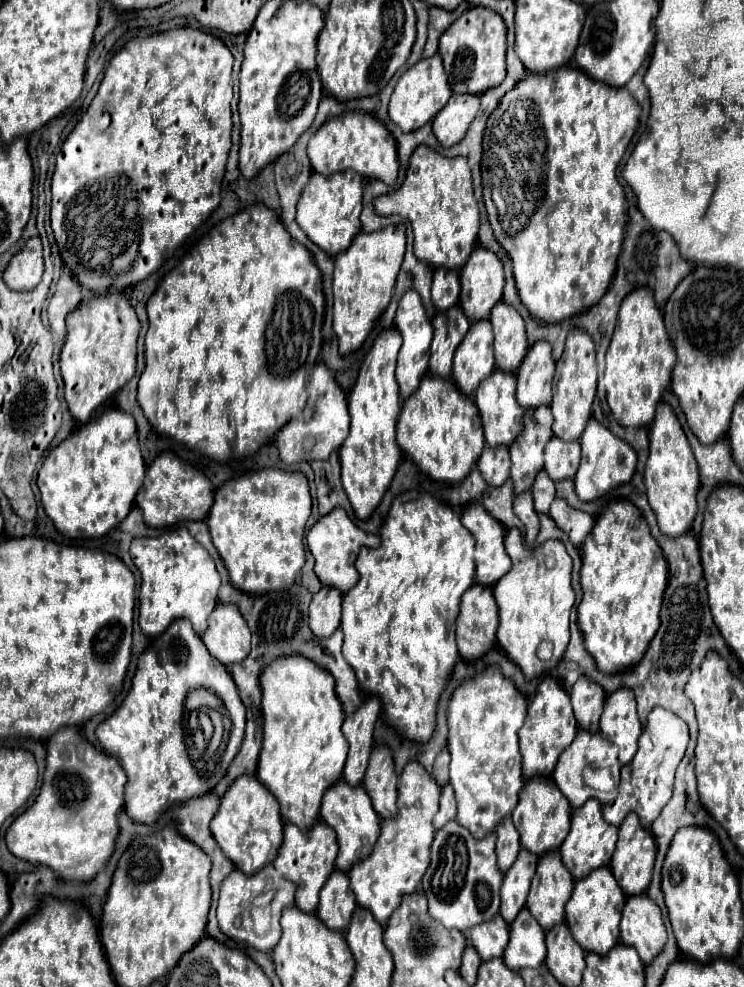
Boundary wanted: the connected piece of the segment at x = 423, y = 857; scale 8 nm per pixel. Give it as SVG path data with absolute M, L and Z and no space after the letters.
M418 762L406 764L400 776L398 792L398 816L382 820L382 832L372 854L360 864L352 866L352 870L348 872L358 906L370 908L370 912L382 926L398 908L402 896L414 892L422 882L430 860L430 844L434 840L432 818L436 814L440 798L440 788L436 786L434 778Z

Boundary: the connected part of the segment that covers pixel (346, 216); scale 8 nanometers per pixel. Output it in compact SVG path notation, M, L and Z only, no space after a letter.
M342 172L332 176L314 174L300 196L296 222L304 234L314 240L314 244L324 248L330 256L336 256L338 252L344 252L344 248L352 244L356 232L360 232L362 192L362 176L358 172Z

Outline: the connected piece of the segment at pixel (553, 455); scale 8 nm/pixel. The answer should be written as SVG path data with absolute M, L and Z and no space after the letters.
M552 438L546 446L544 470L552 480L574 478L580 464L580 444Z

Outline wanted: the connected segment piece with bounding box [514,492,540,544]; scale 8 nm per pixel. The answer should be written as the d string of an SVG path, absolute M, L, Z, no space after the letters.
M524 492L524 494L516 496L514 512L524 522L526 540L532 544L536 540L536 536L538 536L538 530L540 530L540 518L538 518L538 512L534 510L534 500L532 500L530 492Z

